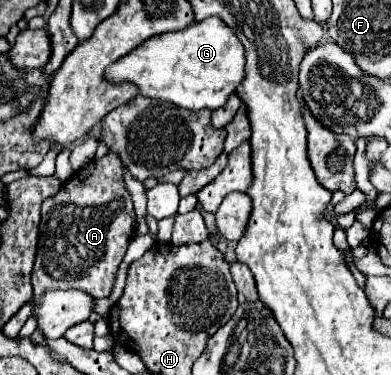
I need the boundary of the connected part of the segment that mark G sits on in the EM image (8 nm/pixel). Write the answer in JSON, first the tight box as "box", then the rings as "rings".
{"box":[103,17,245,111],"rings":[[[209,17],[187,29],[151,37],[151,41],[145,41],[139,49],[133,49],[107,67],[103,77],[113,85],[133,83],[137,85],[139,95],[149,99],[169,101],[191,111],[215,111],[227,103],[227,97],[235,93],[237,85],[243,81],[245,53],[243,45],[239,45],[239,39],[227,25],[221,25],[217,17]]]}

